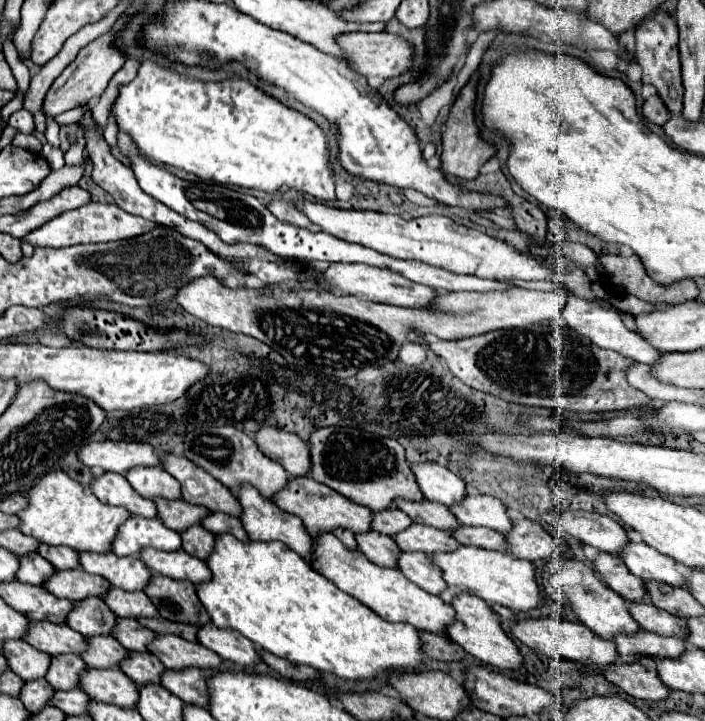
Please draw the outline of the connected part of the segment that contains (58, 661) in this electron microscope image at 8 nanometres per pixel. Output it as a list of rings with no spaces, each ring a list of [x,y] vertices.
[[[64,653],[64,655],[54,655],[50,661],[50,667],[46,671],[46,681],[54,687],[54,689],[74,689],[80,687],[78,675],[80,671],[86,669],[86,663],[72,653]]]

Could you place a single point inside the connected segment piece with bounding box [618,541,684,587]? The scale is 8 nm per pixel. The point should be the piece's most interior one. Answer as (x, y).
(646, 563)

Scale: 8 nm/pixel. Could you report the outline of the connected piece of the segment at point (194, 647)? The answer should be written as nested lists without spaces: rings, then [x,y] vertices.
[[[156,635],[154,641],[148,645],[148,651],[156,655],[168,669],[180,667],[216,669],[220,665],[220,657],[214,651],[176,635]]]

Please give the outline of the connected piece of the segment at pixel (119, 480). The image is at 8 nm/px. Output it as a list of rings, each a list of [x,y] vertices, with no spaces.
[[[102,473],[100,477],[94,477],[90,481],[90,491],[108,505],[118,505],[128,509],[134,515],[140,517],[156,517],[156,505],[144,497],[140,497],[130,483],[124,479],[124,475],[118,473]]]

